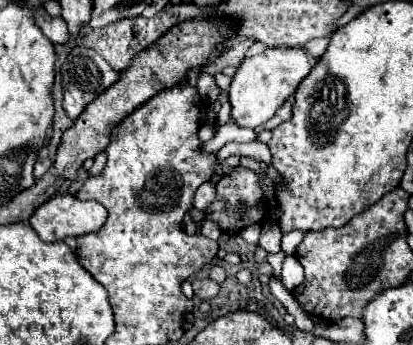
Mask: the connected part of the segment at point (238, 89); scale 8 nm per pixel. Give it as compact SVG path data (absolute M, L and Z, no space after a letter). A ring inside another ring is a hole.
M270 47L258 55L246 57L238 67L228 91L228 101L232 105L232 121L238 127L250 129L256 129L258 125L270 121L276 115L278 107L282 107L282 103L294 95L300 81L310 73L310 69L312 67L308 61L308 53L304 49Z

